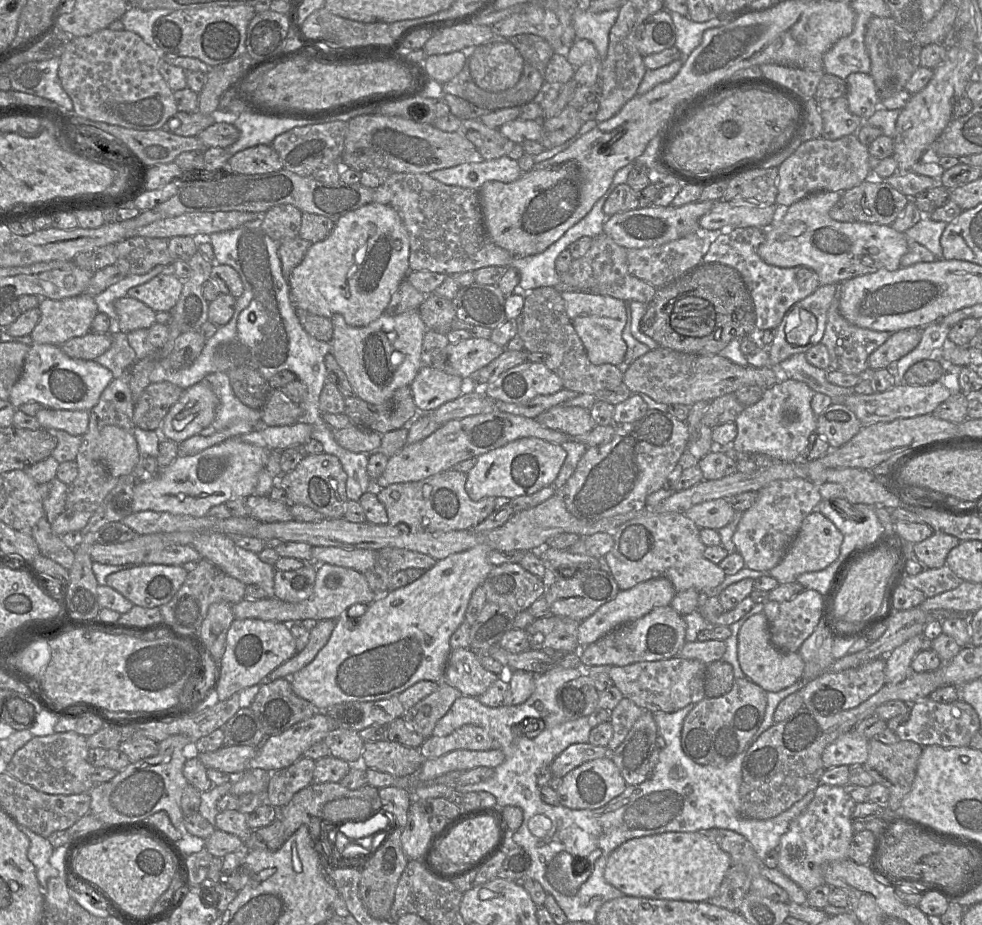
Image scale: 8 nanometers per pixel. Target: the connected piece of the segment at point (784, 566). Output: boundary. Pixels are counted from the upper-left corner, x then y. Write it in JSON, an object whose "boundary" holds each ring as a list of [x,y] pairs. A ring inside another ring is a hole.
{"boundary":[[[814,510],[803,520],[786,555],[769,571],[769,574],[779,584],[785,584],[795,582],[803,573],[823,570],[838,558],[842,542],[843,534],[839,529],[821,512]]]}

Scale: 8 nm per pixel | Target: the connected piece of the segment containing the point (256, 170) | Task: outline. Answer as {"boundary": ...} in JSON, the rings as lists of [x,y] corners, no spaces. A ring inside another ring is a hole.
{"boundary":[[[260,144],[232,155],[220,170],[242,174],[265,174],[283,169],[278,153],[271,145]]]}

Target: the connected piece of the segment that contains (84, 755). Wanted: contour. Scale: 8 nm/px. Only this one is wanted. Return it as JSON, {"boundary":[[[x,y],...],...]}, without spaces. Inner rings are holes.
{"boundary":[[[55,732],[47,736],[33,737],[14,753],[5,773],[47,794],[74,795],[89,792],[95,783],[92,781],[94,767],[88,761],[88,750],[87,737],[76,732]]]}

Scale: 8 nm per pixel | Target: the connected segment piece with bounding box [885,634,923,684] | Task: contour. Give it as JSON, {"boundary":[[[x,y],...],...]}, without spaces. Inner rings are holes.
{"boundary":[[[923,634],[916,635],[885,657],[885,683],[897,684],[904,681],[912,672],[911,662],[921,650]]]}

